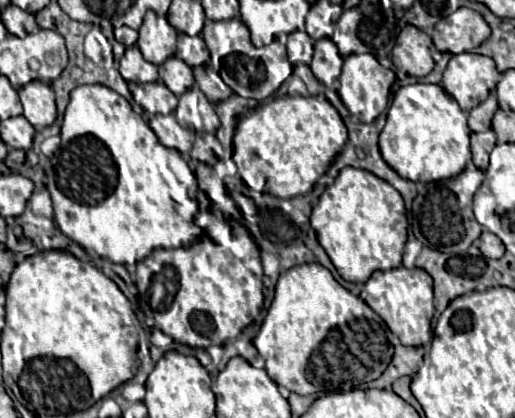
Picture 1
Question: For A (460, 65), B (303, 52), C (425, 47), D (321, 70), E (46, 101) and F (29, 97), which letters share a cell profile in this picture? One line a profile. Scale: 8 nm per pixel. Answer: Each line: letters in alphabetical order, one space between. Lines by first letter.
A
B
C
D
E F

